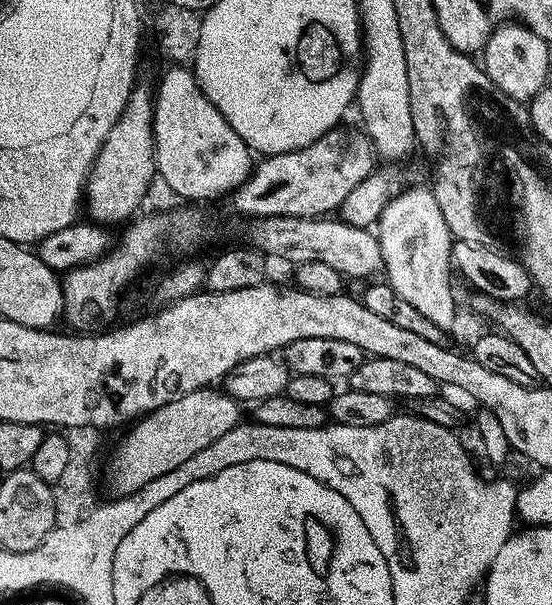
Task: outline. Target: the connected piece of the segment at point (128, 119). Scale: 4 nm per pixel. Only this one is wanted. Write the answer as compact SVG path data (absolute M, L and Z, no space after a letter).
M141 85L134 88L125 113L117 121L113 133L109 133L97 161L91 167L85 188L85 211L92 215L88 216L96 224L126 224L142 205L143 198L150 193L151 186L157 183L155 96L156 92L152 88L151 91Z

